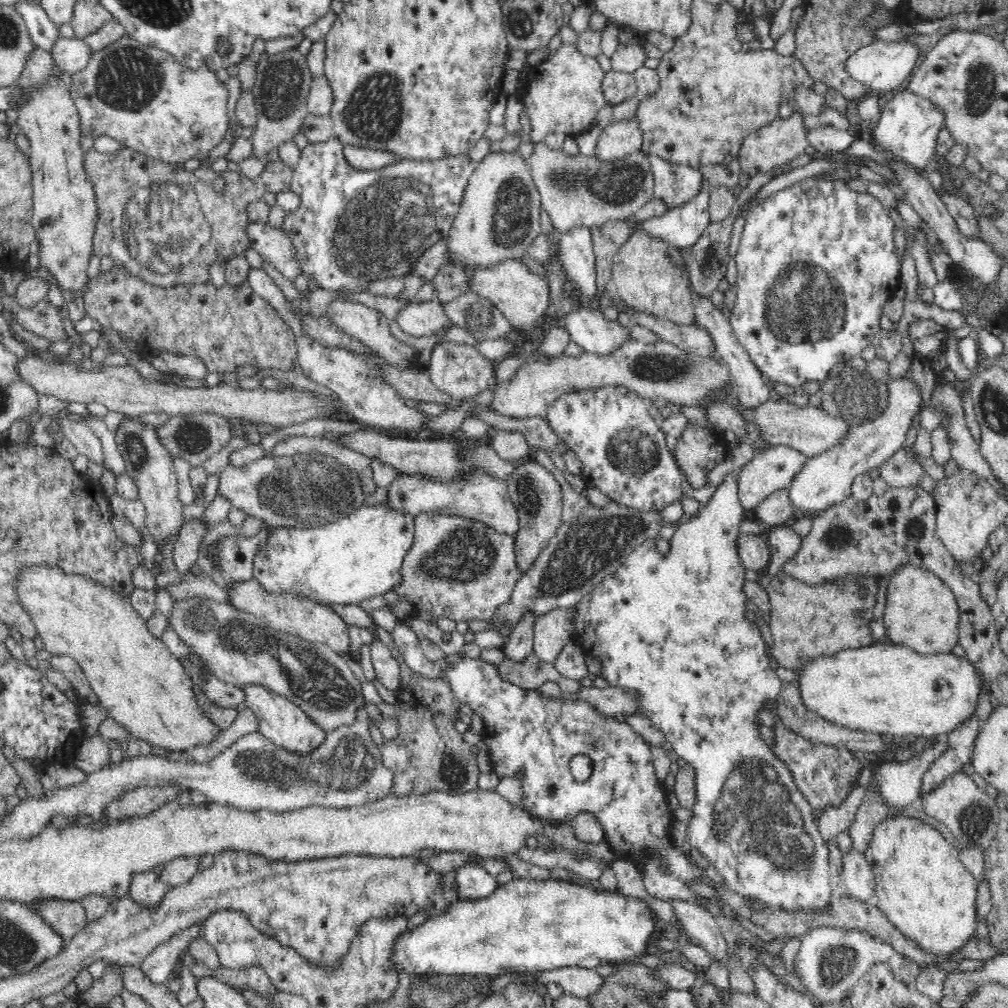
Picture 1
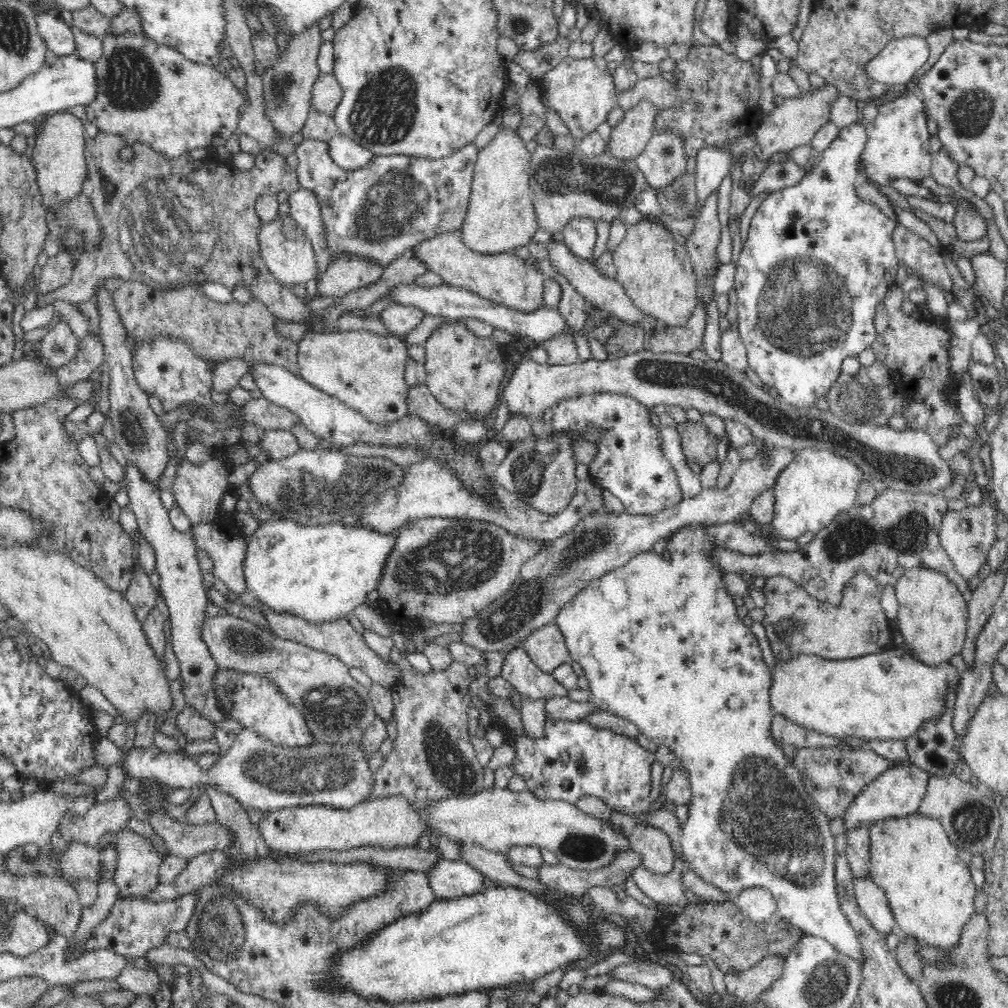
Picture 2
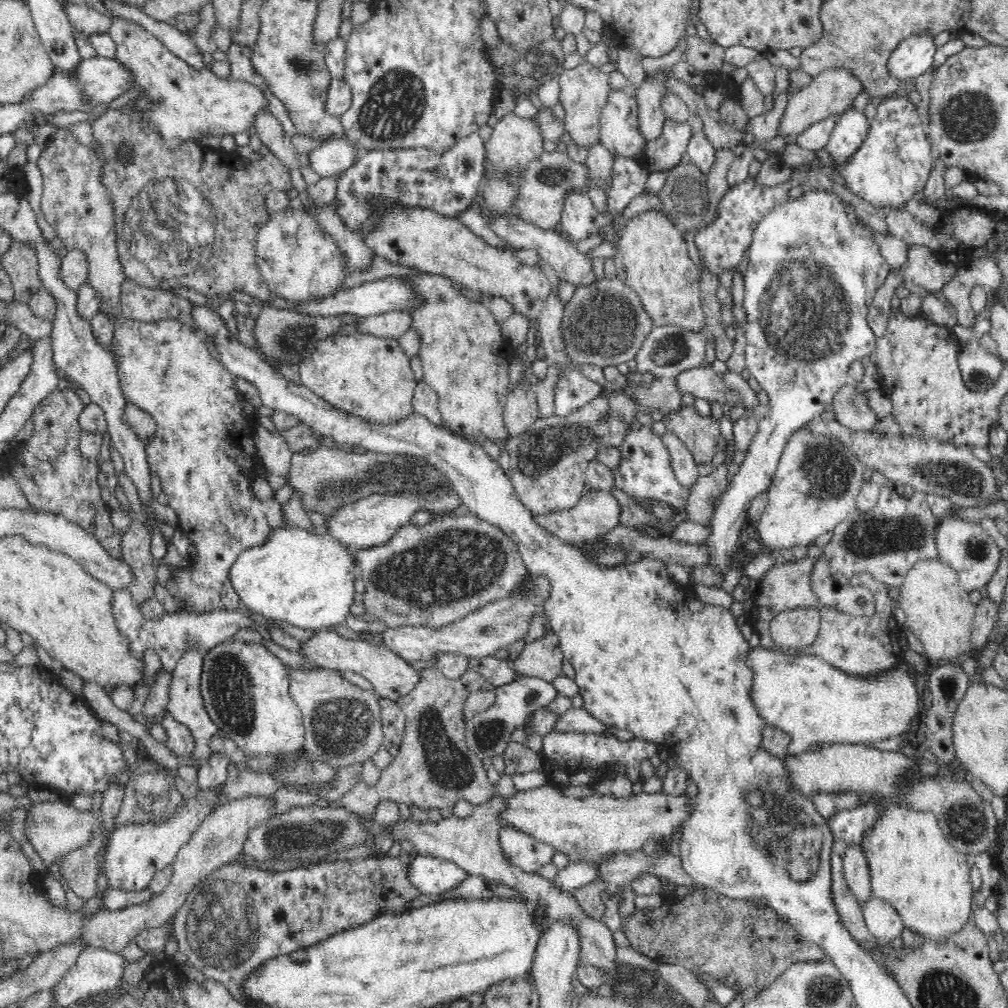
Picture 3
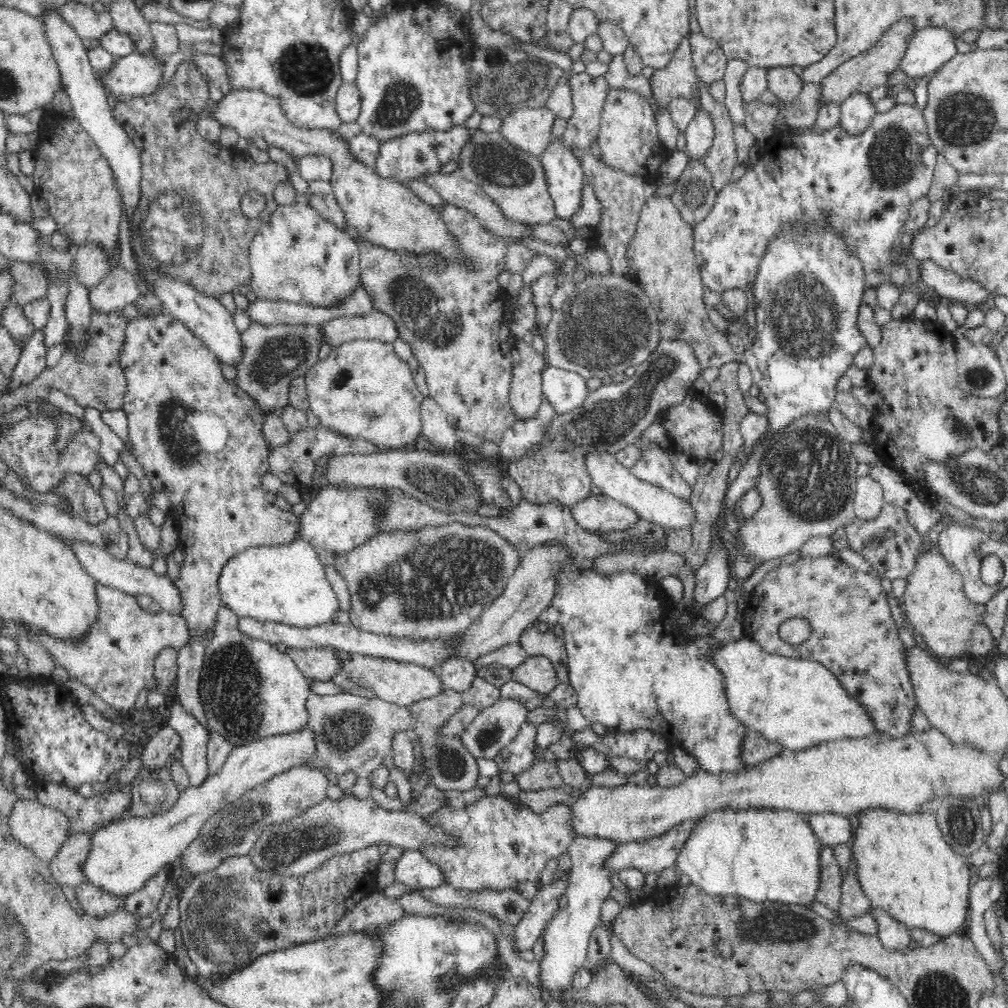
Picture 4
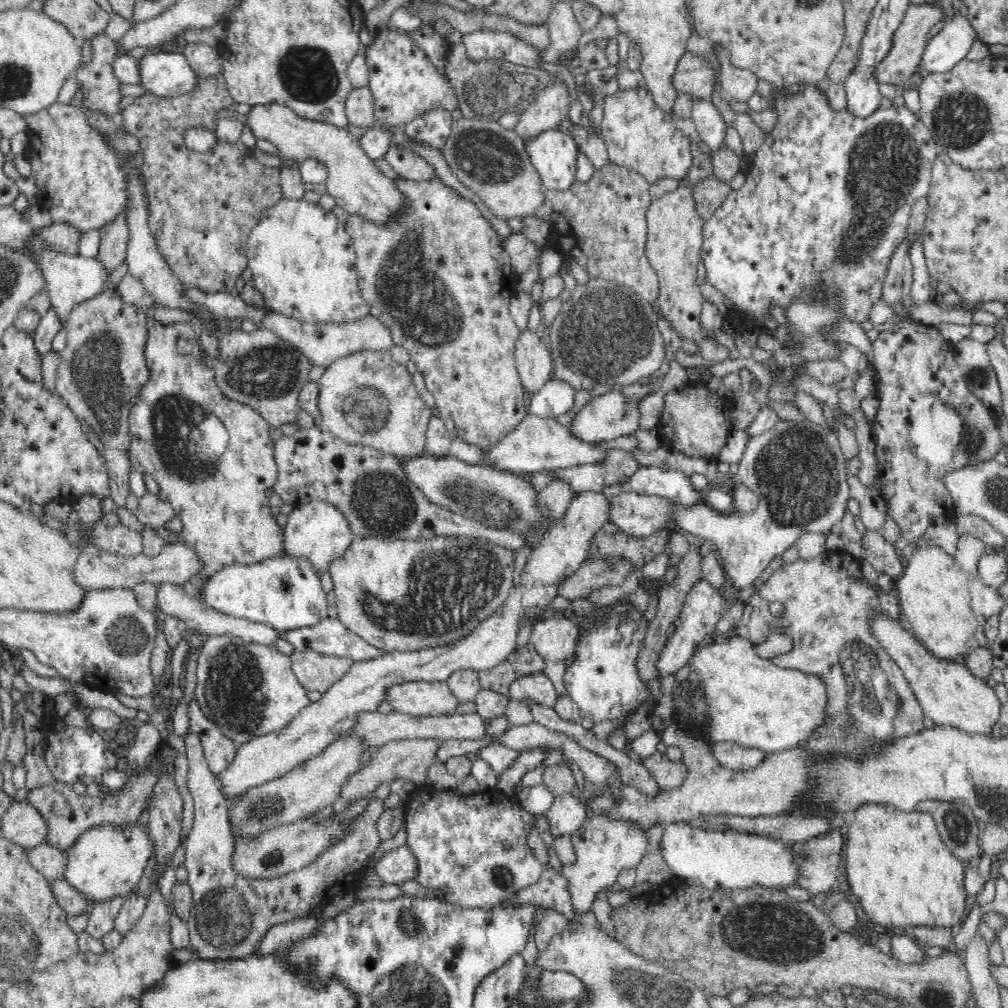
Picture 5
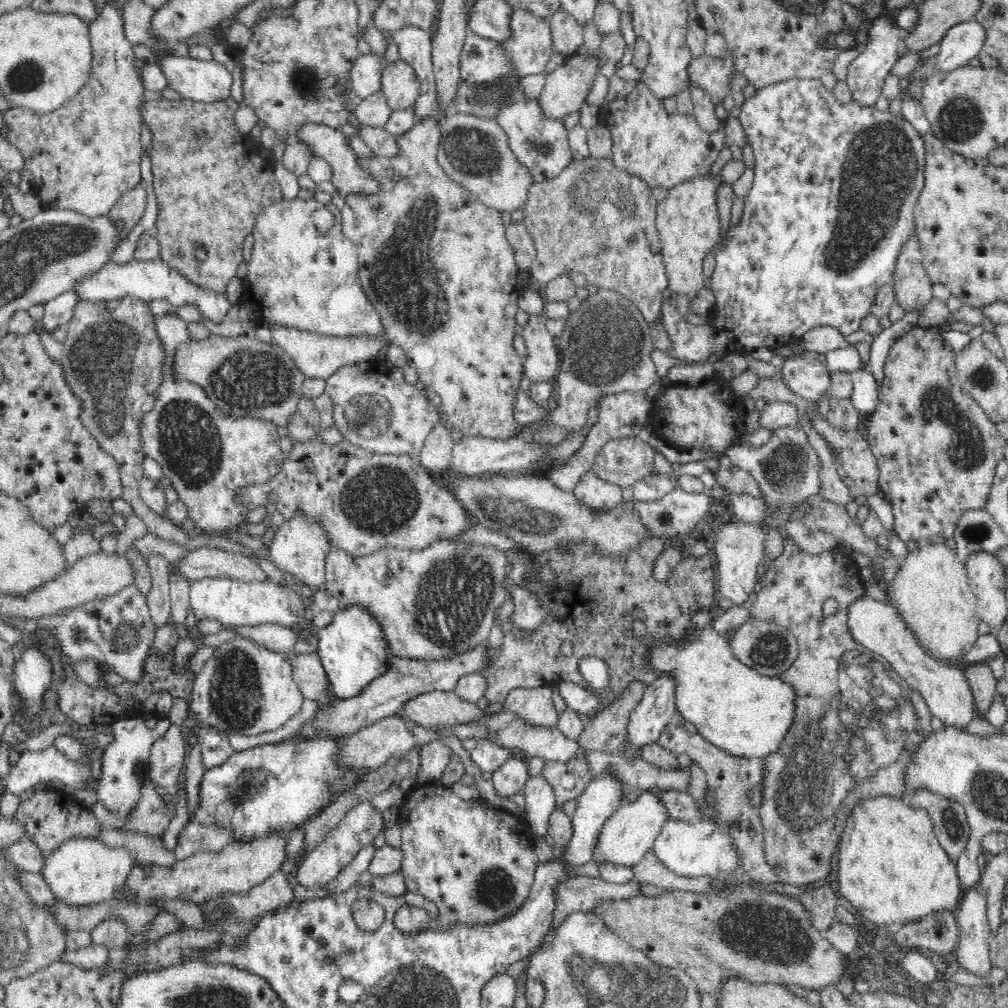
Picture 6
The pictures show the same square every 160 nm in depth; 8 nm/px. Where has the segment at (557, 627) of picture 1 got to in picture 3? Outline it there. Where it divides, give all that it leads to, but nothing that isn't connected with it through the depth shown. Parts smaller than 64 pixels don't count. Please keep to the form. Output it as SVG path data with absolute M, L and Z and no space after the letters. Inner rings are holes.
M552 629L542 638L528 643L510 664L520 677L534 677L552 683L563 674L563 658L558 634Z

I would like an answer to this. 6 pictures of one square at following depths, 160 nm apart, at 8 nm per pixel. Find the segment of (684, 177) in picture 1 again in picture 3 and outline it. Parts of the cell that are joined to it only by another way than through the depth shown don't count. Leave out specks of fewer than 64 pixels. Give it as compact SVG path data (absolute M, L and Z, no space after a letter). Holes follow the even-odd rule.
M670 118L665 120L662 134L653 141L648 141L645 146L645 158L643 167L651 172L658 168L670 168L678 166L680 156L686 153L688 140L692 138L692 127L688 122L678 123Z

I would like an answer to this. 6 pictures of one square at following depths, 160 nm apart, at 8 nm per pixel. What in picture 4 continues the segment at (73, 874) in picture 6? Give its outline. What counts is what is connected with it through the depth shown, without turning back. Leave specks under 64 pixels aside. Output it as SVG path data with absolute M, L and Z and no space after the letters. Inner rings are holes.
M304 724L300 730L289 734L273 735L261 740L234 747L222 769L210 775L205 785L187 787L180 794L177 802L167 812L148 817L131 817L114 820L94 831L90 836L90 852L86 856L83 866L83 876L86 883L111 895L124 897L144 887L161 870L183 853L183 850L199 835L206 820L210 819L218 810L235 802L237 798L246 794L251 788L270 781L274 776L289 769L304 765L316 758L318 752L318 737L311 728Z

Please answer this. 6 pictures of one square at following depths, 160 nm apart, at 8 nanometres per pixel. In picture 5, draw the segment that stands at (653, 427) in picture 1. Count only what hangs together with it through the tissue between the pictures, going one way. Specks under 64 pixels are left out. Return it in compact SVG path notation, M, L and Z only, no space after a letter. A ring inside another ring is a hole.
M553 377L538 393L532 394L525 415L555 419L556 416L560 416L572 408L575 391L570 383ZM642 466L642 468L628 480L627 489L640 493L642 496L654 496L655 494L666 496L669 497L670 500L678 501L678 504L692 505L701 502L699 491L691 484L691 476L686 476L683 472L664 470L655 466Z

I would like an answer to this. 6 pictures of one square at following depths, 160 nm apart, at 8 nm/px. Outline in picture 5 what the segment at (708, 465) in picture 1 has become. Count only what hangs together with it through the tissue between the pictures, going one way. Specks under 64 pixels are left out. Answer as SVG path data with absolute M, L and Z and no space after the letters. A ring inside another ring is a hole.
M704 384L670 391L664 396L664 410L657 424L660 440L664 446L695 459L716 455L722 446L726 446L726 440L734 430L731 423L733 410L736 410L734 399L712 394Z

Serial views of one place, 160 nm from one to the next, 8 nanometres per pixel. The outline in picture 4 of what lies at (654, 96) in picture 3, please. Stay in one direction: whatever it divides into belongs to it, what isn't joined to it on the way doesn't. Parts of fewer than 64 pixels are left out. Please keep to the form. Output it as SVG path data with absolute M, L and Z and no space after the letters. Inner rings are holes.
M688 37L678 45L670 64L655 70L650 80L659 106L667 107L672 98L690 98L698 93L702 82L694 68Z

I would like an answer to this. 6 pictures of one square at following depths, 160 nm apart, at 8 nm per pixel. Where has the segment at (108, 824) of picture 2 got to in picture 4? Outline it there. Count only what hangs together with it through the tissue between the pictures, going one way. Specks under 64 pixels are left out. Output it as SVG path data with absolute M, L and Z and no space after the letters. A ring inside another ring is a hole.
M18 799L14 804L8 818L8 826L12 837L26 848L32 849L38 858L45 863L50 862L58 848L66 842L69 837L68 819L62 812L54 810L46 805L39 804L35 800Z

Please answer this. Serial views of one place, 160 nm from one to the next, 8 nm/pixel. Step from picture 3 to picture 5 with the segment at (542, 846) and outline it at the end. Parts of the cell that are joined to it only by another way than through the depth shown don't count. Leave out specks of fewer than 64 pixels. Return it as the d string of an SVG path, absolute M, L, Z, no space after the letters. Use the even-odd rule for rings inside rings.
M415 790L408 798L404 816L406 844L414 853L417 865L414 881L433 896L440 892L439 898L446 903L452 903L461 909L494 910L515 897L518 891L537 884L541 878L543 866L526 843L528 824L535 824L536 818L521 808L515 795L485 790L463 797L458 792ZM562 794L556 797L550 810L546 812L554 837L566 833L574 834L589 815L590 812L575 798L574 794Z

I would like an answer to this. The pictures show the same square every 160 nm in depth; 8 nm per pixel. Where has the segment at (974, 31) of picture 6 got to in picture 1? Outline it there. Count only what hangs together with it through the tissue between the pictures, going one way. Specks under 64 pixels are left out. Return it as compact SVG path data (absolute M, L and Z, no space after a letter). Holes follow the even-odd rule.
M878 40L868 46L860 48L848 62L846 70L858 82L872 88L877 94L887 90L900 90L902 82L908 81L914 70L918 57L919 46L913 41L883 41Z

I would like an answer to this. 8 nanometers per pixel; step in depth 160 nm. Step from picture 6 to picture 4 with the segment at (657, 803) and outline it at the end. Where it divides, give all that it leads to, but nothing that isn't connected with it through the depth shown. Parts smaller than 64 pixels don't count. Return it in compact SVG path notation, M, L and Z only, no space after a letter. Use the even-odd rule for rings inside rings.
M576 835L573 843L569 846L567 852L571 856L571 869L569 870L569 878L565 888L568 901L565 909L556 911L545 930L546 954L544 954L544 959L539 964L540 980L543 988L562 990L562 988L570 987L575 972L584 967L587 948L589 947L590 939L593 938L593 930L600 921L603 900L610 897L610 891L613 888L611 882L612 871L608 869L608 865L605 862L617 851L618 847L620 847L620 842L617 842L617 840L610 840L601 836L584 835Z

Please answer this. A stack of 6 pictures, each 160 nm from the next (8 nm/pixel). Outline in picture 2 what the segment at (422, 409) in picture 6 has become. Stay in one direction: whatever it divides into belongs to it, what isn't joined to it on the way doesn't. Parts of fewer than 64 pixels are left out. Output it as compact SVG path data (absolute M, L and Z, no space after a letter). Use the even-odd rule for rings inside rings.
M367 330L338 331L309 334L297 345L301 377L318 391L326 392L376 424L409 414L410 387L405 372L410 358L404 338L381 336Z

